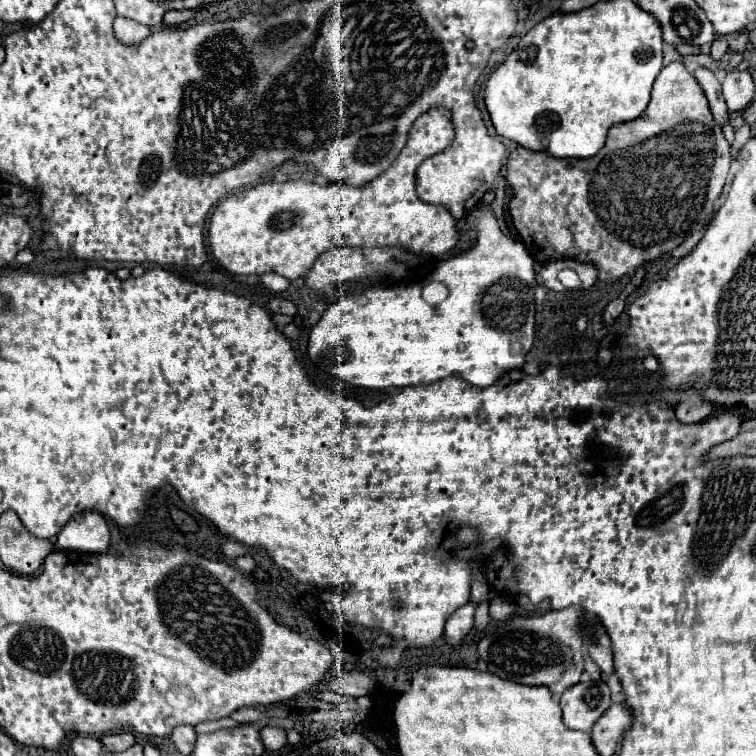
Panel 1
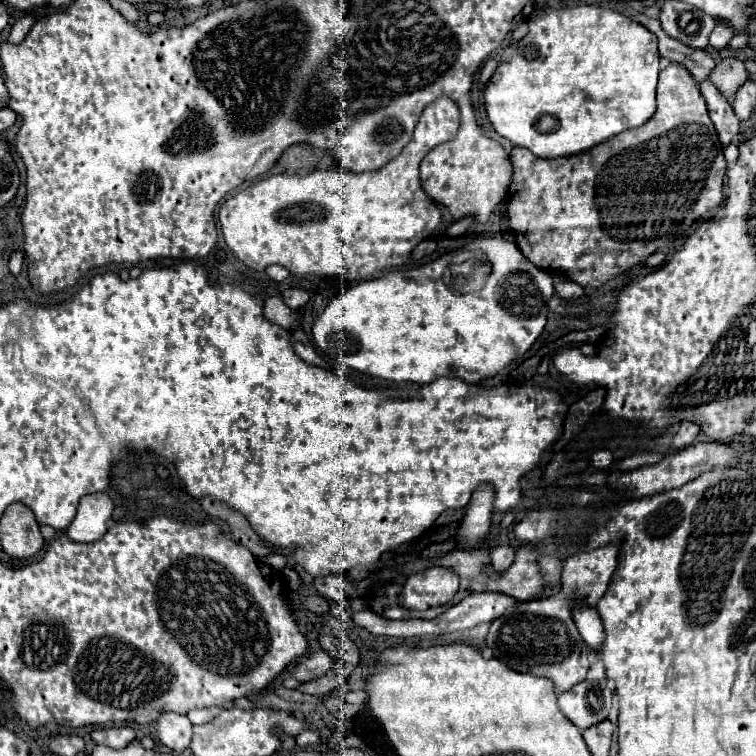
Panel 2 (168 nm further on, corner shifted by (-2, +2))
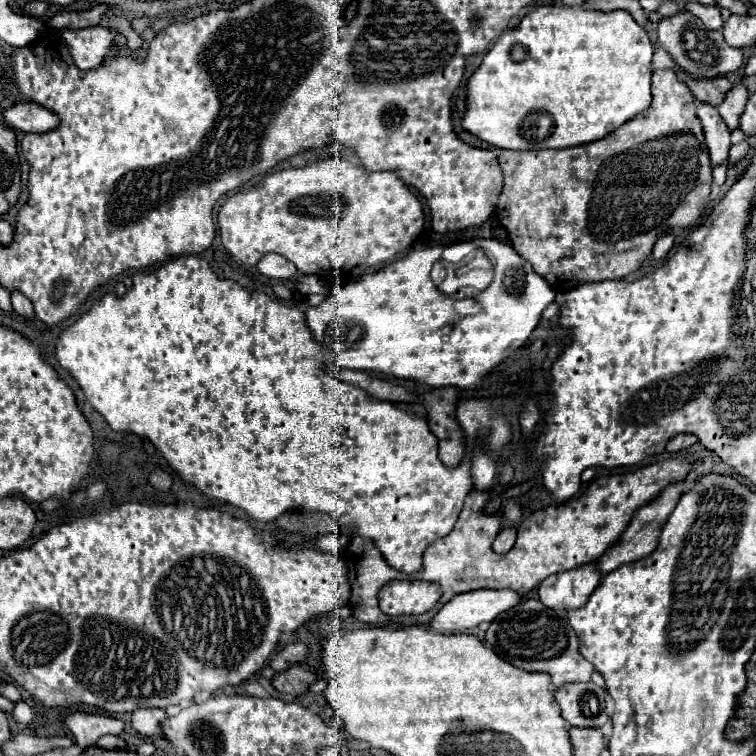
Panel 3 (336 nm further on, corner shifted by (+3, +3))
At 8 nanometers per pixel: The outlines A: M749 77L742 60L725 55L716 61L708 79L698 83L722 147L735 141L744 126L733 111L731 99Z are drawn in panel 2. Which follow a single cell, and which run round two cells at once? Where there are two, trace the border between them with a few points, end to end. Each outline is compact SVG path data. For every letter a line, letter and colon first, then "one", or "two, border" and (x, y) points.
A: two, border (708, 78), (719, 90), (730, 100)

